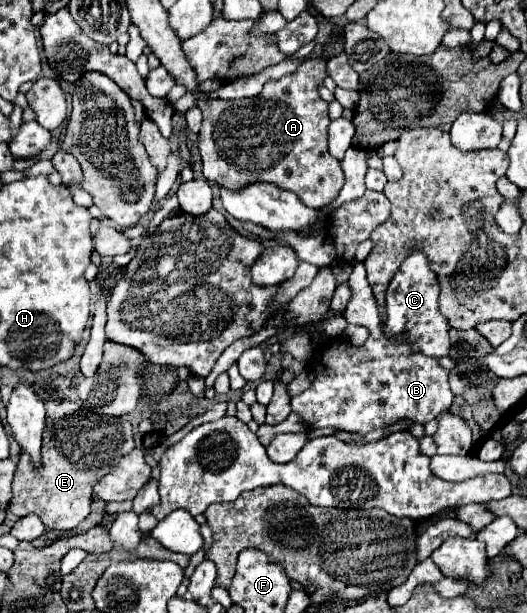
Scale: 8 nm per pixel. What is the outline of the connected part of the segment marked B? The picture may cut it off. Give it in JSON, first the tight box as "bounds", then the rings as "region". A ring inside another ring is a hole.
{"bounds":[292,264,454,434],"region":[[[362,264],[354,266],[350,290],[352,300],[344,310],[346,322],[366,326],[370,338],[364,346],[352,346],[346,340],[332,340],[328,346],[316,349],[307,366],[313,372],[318,366],[316,378],[306,392],[292,398],[292,412],[296,412],[310,430],[336,428],[368,434],[376,428],[390,426],[400,418],[426,424],[442,410],[448,410],[454,398],[448,386],[448,370],[440,368],[436,358],[412,352],[410,346],[402,346],[402,342],[388,342],[382,334],[378,302]]]}

